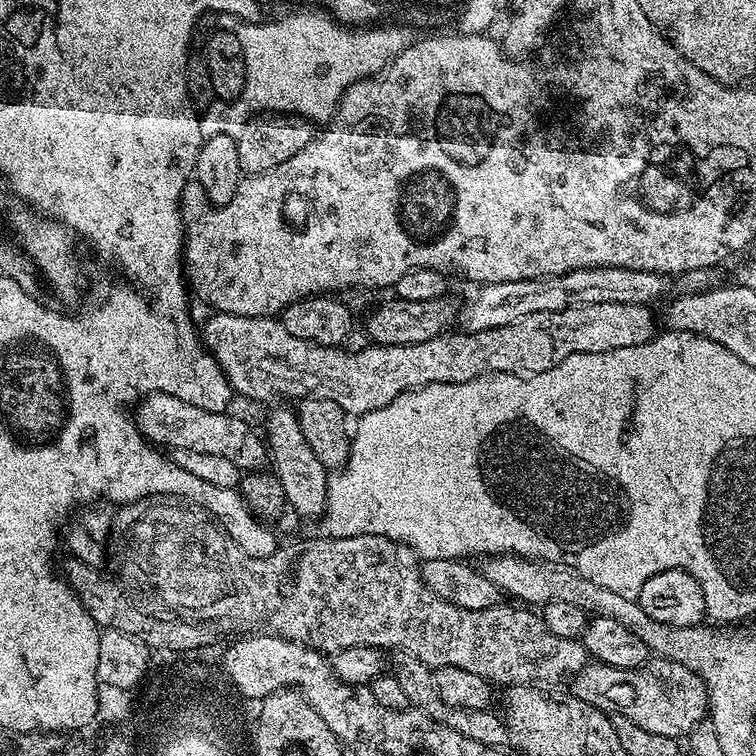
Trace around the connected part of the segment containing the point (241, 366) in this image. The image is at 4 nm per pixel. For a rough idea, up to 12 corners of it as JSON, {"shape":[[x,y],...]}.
{"shape":[[594,302],[358,354],[213,313],[233,393],[361,416],[411,388],[642,346],[647,304]]}

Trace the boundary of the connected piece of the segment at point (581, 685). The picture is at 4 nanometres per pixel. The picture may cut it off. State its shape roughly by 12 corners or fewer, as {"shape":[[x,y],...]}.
{"shape":[[589,662],[574,695],[650,734],[684,738],[709,715],[682,662]]}

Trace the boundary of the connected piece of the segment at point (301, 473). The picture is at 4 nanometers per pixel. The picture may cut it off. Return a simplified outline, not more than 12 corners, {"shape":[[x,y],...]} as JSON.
{"shape":[[291,407],[269,414],[266,447],[287,507],[323,517],[330,472]]}

